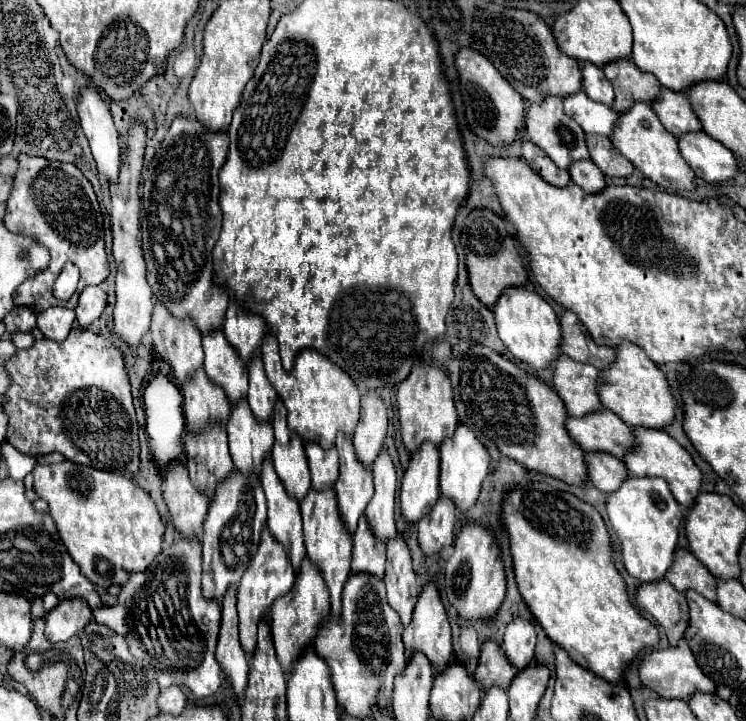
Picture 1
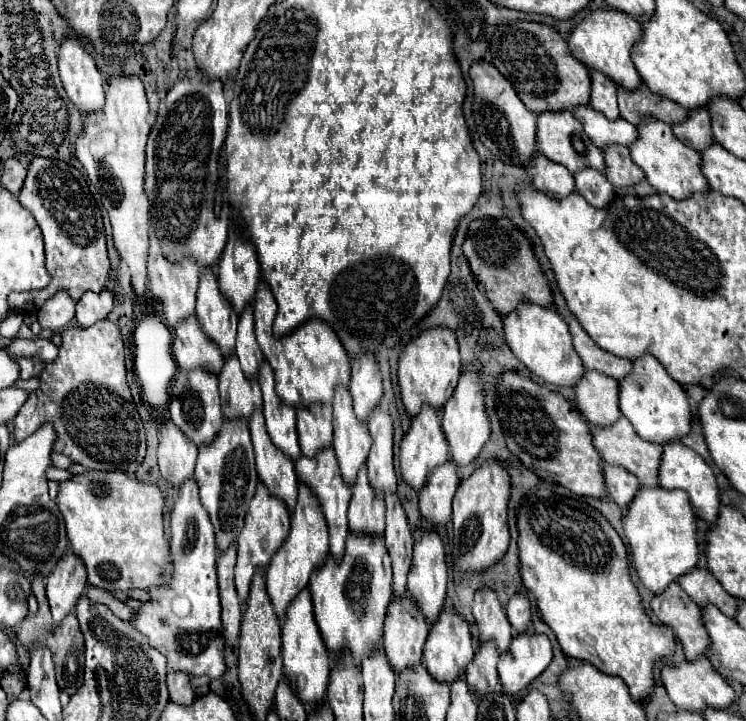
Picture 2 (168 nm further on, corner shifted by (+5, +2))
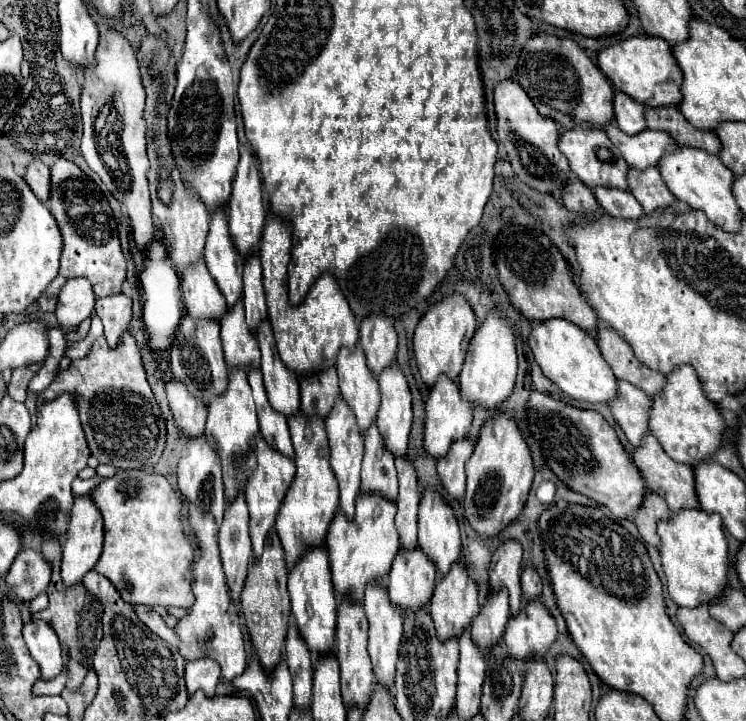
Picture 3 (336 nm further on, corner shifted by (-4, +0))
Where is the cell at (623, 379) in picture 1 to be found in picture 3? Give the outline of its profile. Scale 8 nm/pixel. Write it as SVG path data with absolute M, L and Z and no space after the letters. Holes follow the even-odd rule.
M690 365L674 367L674 371L666 375L662 391L652 397L650 405L650 433L658 437L658 441L664 445L664 451L672 459L694 467L718 449L724 429L726 423L716 405L704 397L694 369Z

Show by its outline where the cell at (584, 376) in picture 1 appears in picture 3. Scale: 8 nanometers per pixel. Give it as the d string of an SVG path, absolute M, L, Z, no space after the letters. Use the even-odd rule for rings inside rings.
M618 381L618 397L608 403L608 409L624 431L626 439L638 447L642 437L648 433L650 397L632 383Z

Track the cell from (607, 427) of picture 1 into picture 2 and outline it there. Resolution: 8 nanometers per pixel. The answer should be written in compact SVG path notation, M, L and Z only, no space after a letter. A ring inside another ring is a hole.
M621 417L613 427L593 427L591 425L591 433L593 433L593 443L595 447L599 449L601 457L605 463L609 465L617 465L617 467L623 467L627 469L629 473L633 473L645 487L659 487L659 479L657 479L657 471L659 471L659 465L661 465L661 447L657 447L657 443L649 443L645 439L641 439L629 419Z

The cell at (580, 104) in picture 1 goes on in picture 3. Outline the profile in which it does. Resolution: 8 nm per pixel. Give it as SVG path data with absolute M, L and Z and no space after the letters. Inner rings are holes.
M612 121L604 127L604 133L610 137L610 141L618 147L622 157L628 161L630 167L636 169L646 169L650 165L656 165L660 157L674 147L674 141L662 133L662 131L652 131L644 129L642 133L636 135L626 135L618 129L618 125Z

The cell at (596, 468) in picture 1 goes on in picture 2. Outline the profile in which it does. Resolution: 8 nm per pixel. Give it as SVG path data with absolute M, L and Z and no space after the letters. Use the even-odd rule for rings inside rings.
M605 465L605 483L607 483L609 497L621 509L629 507L641 489L641 483L635 475L631 475L629 471L625 471L621 467L613 467L613 465Z

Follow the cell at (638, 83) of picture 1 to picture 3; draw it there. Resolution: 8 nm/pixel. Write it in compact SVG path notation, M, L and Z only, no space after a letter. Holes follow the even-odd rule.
M674 105L644 107L644 117L646 117L646 127L666 131L680 145L700 147L706 149L708 153L718 153L720 149L718 137L714 137L712 131L694 129Z

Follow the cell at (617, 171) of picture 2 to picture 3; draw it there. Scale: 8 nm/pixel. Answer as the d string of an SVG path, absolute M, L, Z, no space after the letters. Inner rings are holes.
M630 167L628 181L630 181L630 193L640 201L644 213L654 213L656 209L668 209L674 201L674 195L666 189L656 167L648 167L644 171Z

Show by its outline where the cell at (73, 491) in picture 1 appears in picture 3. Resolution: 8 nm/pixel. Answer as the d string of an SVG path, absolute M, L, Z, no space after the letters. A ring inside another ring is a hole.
M116 471L110 479L104 479L98 487L94 487L90 491L90 497L104 517L104 551L96 565L96 571L108 577L108 581L118 589L122 599L130 605L190 607L194 603L194 595L190 591L190 563L196 549L184 535L184 529L180 525L182 501L170 487L166 477L158 473L144 473L142 491L142 471Z

